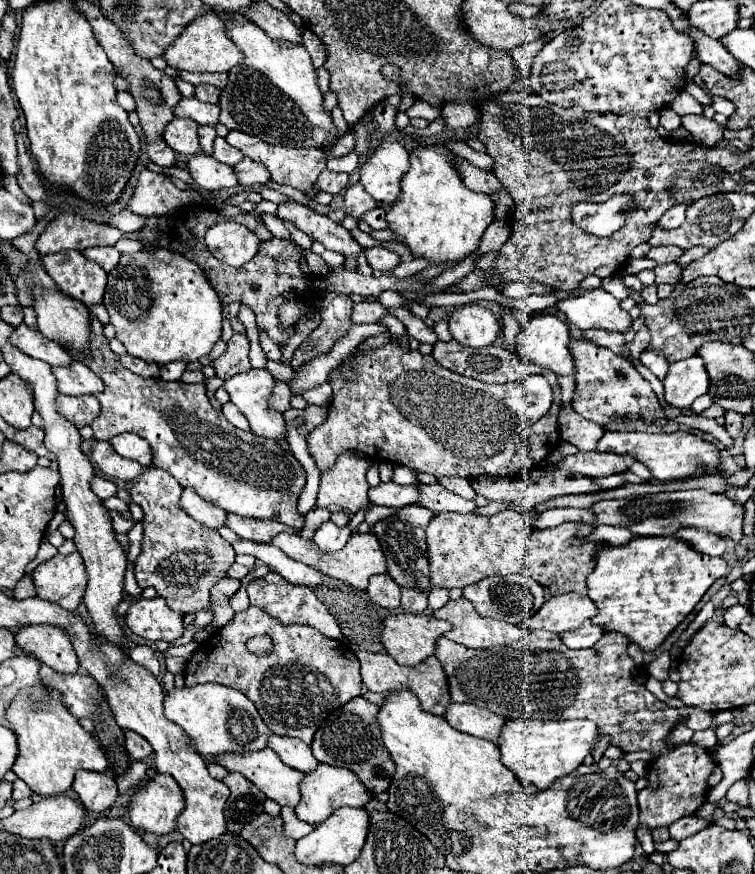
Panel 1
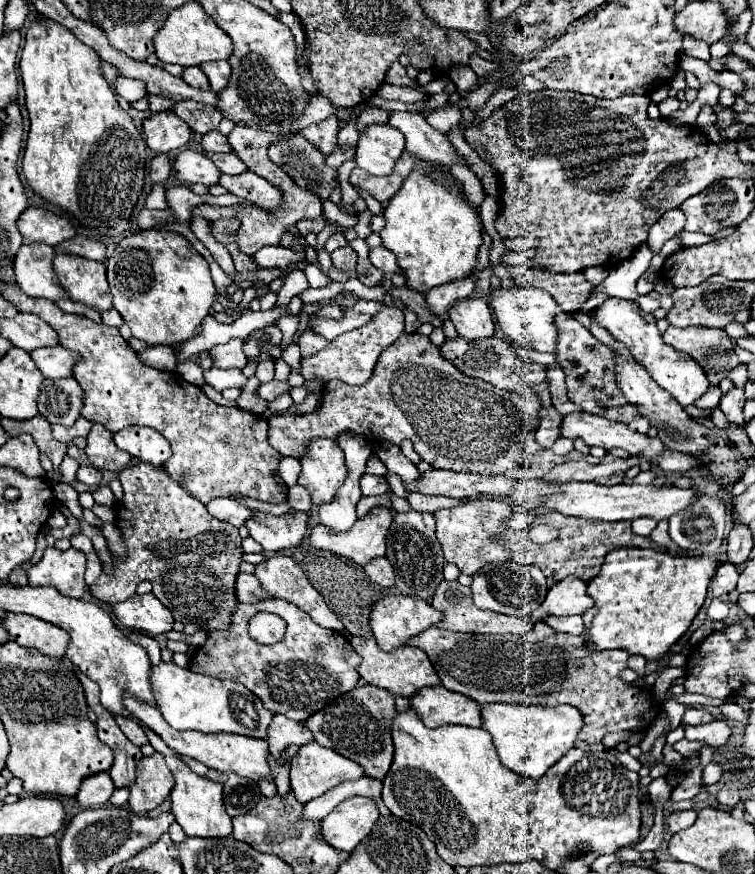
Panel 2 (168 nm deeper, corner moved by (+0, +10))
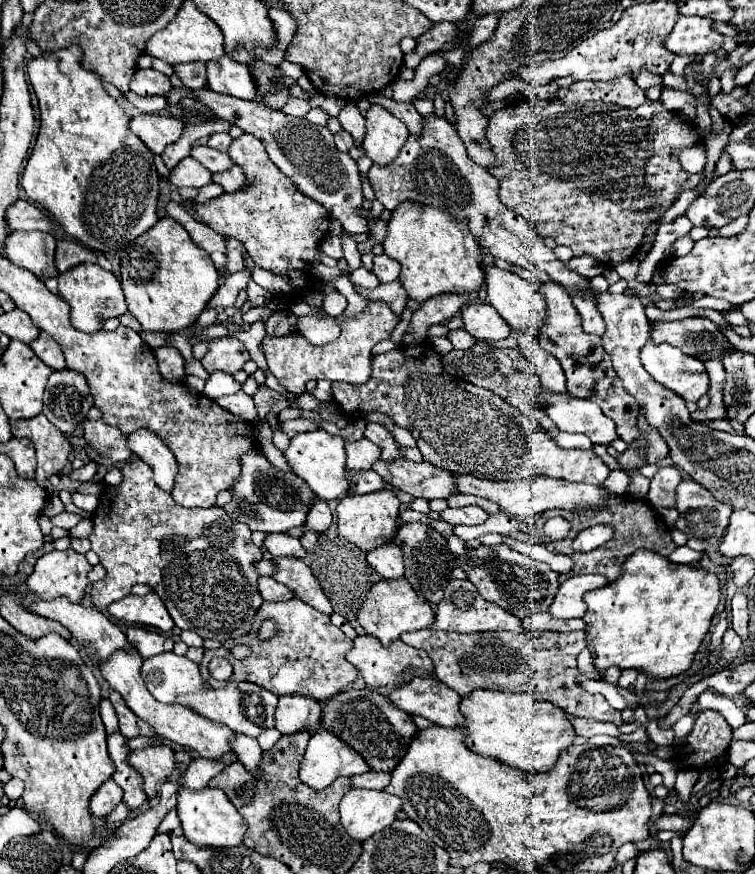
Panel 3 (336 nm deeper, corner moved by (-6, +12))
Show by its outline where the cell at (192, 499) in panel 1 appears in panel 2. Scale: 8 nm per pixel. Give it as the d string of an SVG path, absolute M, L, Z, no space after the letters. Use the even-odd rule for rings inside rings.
M217 498L213 502L207 504L207 510L211 516L223 520L223 522L229 522L233 526L243 526L247 520L253 518L253 512L245 506L241 506L239 502L231 500L231 498Z

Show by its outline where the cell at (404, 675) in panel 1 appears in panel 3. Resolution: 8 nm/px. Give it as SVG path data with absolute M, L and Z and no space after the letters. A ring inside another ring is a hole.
M357 636L353 640L353 650L347 652L347 660L359 668L359 672L363 674L365 682L369 688L377 688L377 686L387 686L387 684L405 684L405 672L409 668L415 668L415 670L423 670L423 672L429 672L433 674L433 662L431 658L427 656L425 650L415 650L407 644L403 644L401 640L395 640L395 644L391 646L381 646L381 642L375 638L375 636Z

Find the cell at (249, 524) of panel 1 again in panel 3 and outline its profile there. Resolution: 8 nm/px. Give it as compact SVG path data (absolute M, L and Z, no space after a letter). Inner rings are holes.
M271 532L265 536L263 546L271 552L271 556L291 556L291 558L303 558L307 552L301 546L299 538L293 538L283 532Z

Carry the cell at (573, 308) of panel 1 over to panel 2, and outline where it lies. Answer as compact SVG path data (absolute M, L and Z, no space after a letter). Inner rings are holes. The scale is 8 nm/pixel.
M609 298L605 304L595 308L593 314L599 320L599 324L611 332L615 340L623 342L631 350L633 358L649 372L649 376L661 388L665 388L681 406L693 404L697 398L701 398L707 392L709 380L705 378L705 372L701 370L701 366L697 366L697 362L689 358L689 354L677 354L677 350L665 344L661 338L661 332L657 330L657 322L653 314L643 312L633 300Z

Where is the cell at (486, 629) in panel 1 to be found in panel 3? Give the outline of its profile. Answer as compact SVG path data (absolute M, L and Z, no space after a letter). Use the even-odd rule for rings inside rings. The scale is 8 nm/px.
M451 580L445 588L445 596L437 606L435 614L435 630L453 630L453 632L487 632L487 630L509 630L509 632L523 632L523 622L509 614L507 610L491 604L475 592L475 584L469 580Z

